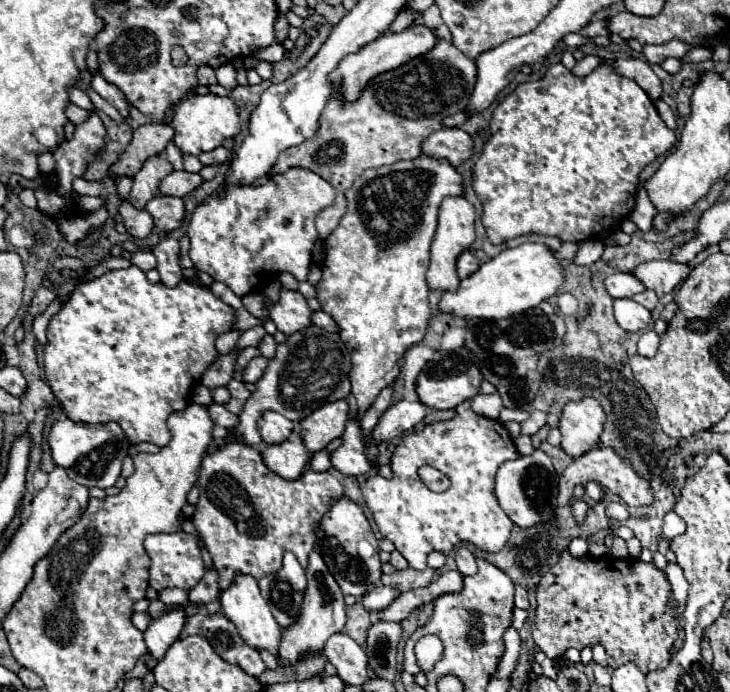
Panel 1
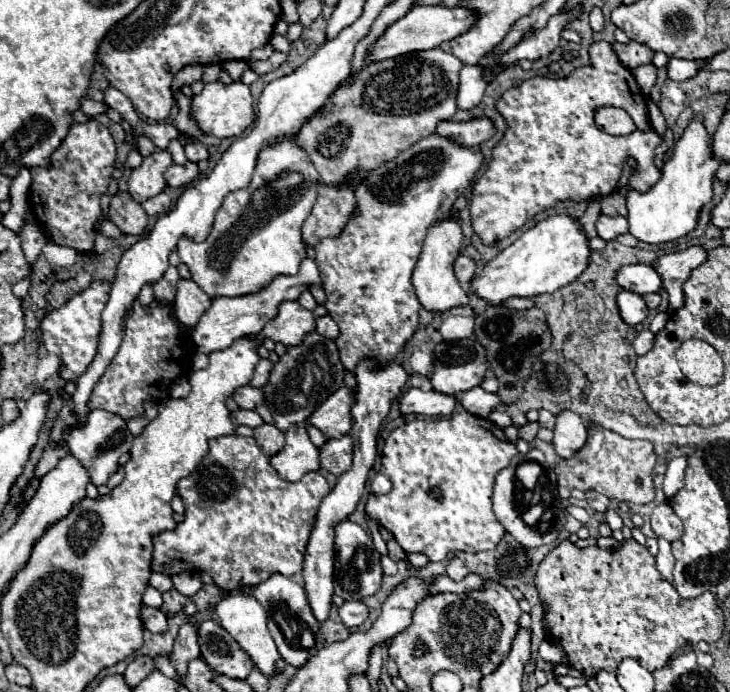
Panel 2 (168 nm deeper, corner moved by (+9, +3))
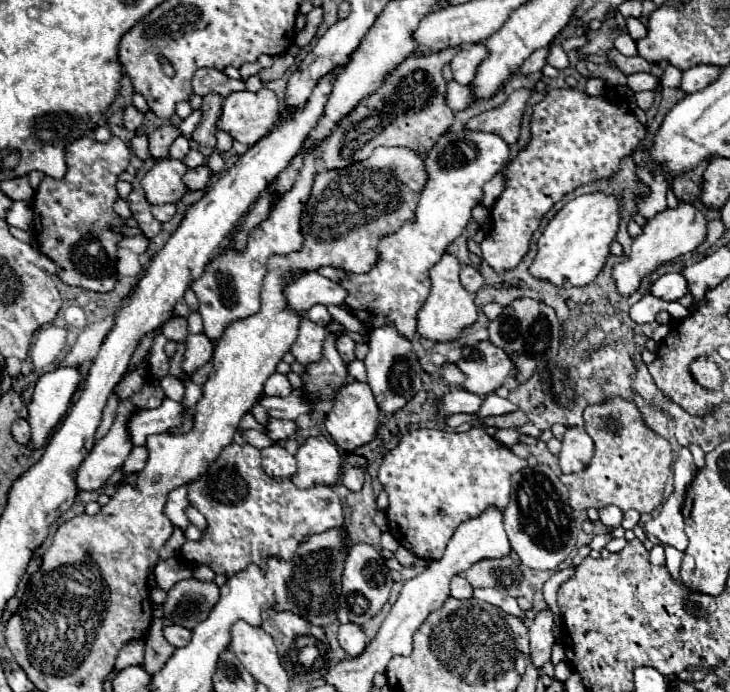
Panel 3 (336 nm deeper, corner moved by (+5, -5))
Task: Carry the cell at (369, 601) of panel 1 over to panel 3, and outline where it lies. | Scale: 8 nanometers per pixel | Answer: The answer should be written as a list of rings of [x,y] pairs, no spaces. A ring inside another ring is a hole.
[[[346,622],[346,624],[340,626],[338,640],[340,640],[342,648],[350,656],[358,656],[364,650],[364,646],[366,646],[366,634],[364,634],[364,630],[362,630],[360,624],[354,624],[354,622]]]

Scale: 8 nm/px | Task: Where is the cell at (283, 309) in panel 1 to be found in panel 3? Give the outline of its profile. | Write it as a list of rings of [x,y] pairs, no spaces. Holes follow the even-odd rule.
[[[306,316],[300,318],[300,334],[292,344],[290,352],[300,364],[318,362],[322,358],[322,342],[326,338],[326,330],[316,322],[310,322]]]

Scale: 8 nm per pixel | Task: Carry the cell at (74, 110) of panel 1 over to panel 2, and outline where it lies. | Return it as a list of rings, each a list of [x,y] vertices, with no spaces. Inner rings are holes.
[[[84,98],[80,108],[84,110],[86,116],[92,116],[92,118],[98,116],[98,114],[106,114],[106,112],[108,112],[108,104],[104,104],[104,102],[94,102],[94,100],[90,100],[90,98]]]

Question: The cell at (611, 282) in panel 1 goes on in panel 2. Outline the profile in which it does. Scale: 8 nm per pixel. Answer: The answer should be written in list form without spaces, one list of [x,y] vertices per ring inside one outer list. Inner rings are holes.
[[[630,264],[618,270],[618,284],[624,290],[638,292],[638,294],[650,294],[650,292],[660,292],[662,288],[662,278],[654,270],[654,266],[644,266],[644,264]]]

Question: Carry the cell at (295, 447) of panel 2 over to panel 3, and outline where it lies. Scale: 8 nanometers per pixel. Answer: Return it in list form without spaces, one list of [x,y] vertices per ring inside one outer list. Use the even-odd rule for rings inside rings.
[[[310,436],[304,444],[300,444],[296,452],[296,474],[292,474],[292,482],[298,488],[308,488],[312,484],[328,484],[332,486],[340,476],[342,456],[338,448],[328,442],[324,436]]]

